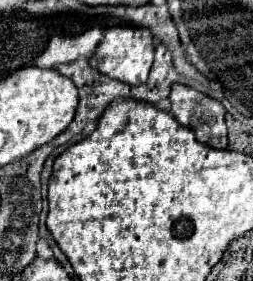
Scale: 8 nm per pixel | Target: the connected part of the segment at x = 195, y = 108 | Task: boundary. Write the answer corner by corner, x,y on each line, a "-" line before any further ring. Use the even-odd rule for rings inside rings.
174,85
170,93
172,115
196,133
196,139
204,145
226,149
228,129
224,121
224,107
220,101
204,95
186,85

